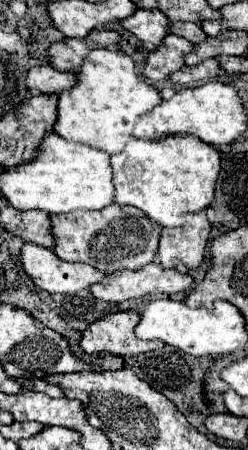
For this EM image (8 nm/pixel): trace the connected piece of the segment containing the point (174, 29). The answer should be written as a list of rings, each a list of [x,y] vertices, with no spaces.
[[[171,22],[171,24],[167,26],[167,30],[169,30],[169,34],[187,38],[187,40],[193,42],[193,44],[199,44],[199,42],[203,42],[203,40],[207,38],[205,32],[201,30],[201,26],[195,24],[195,22]]]

